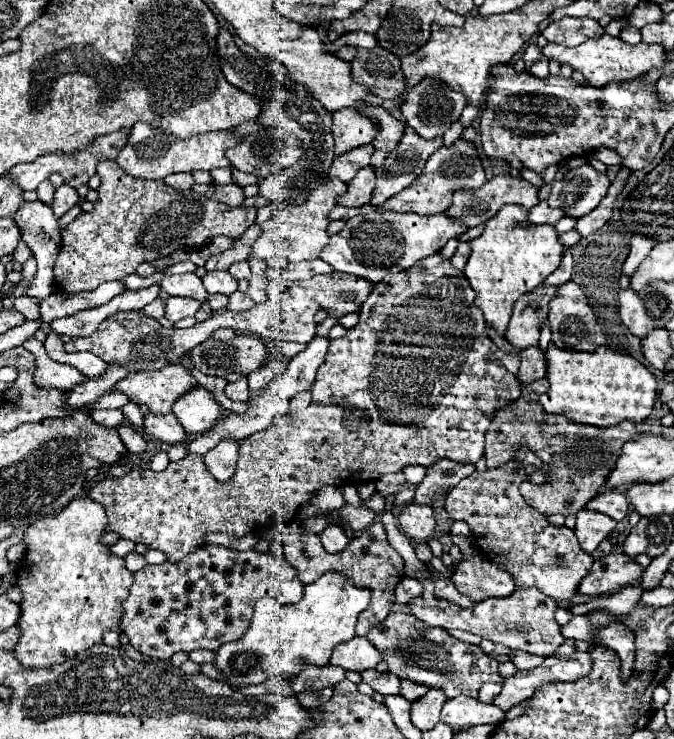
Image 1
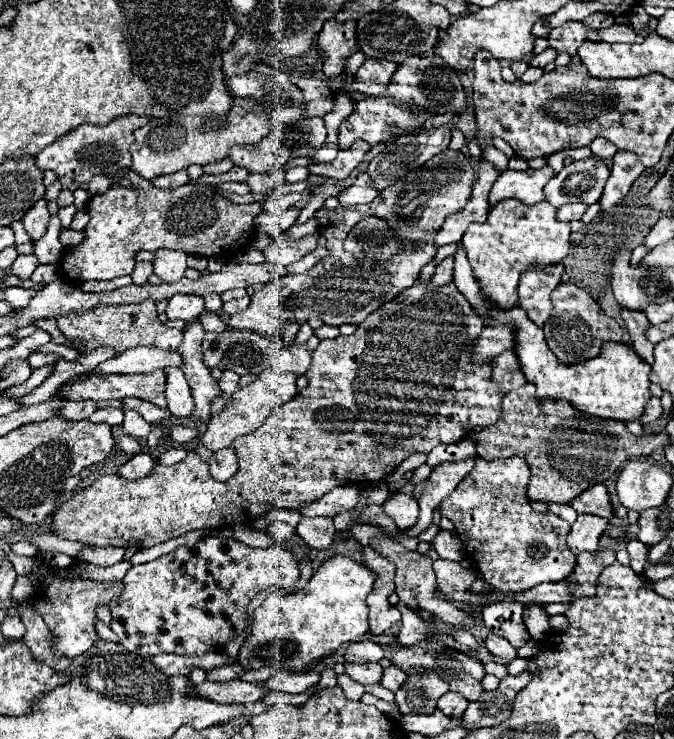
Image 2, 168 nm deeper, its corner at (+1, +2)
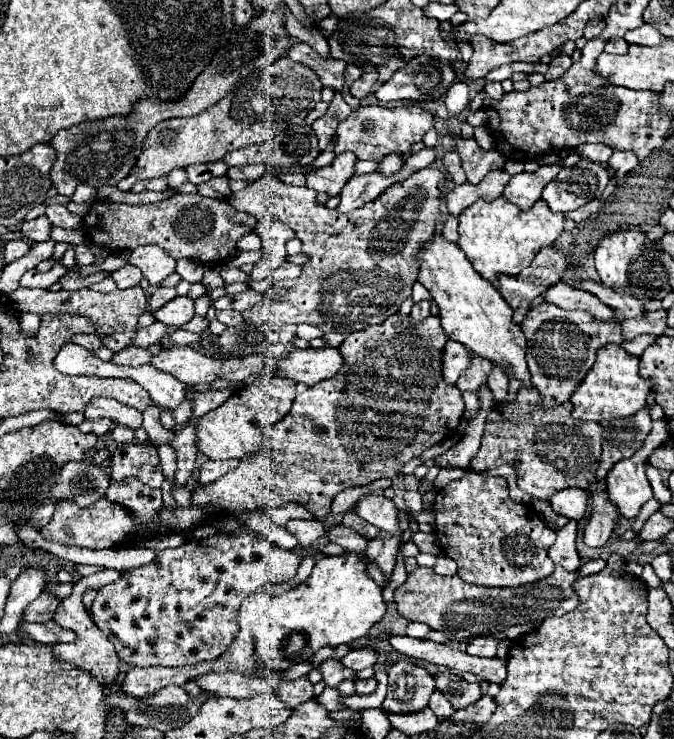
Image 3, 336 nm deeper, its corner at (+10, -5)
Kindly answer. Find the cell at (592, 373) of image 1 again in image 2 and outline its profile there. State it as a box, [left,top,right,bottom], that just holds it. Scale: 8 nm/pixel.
[489,306,651,422]

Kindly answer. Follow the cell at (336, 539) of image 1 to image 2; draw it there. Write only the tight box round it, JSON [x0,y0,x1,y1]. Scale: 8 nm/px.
[297,516,337,550]

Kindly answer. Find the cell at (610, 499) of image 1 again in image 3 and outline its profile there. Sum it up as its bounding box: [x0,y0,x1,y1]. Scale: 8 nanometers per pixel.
[550,487,588,519]

